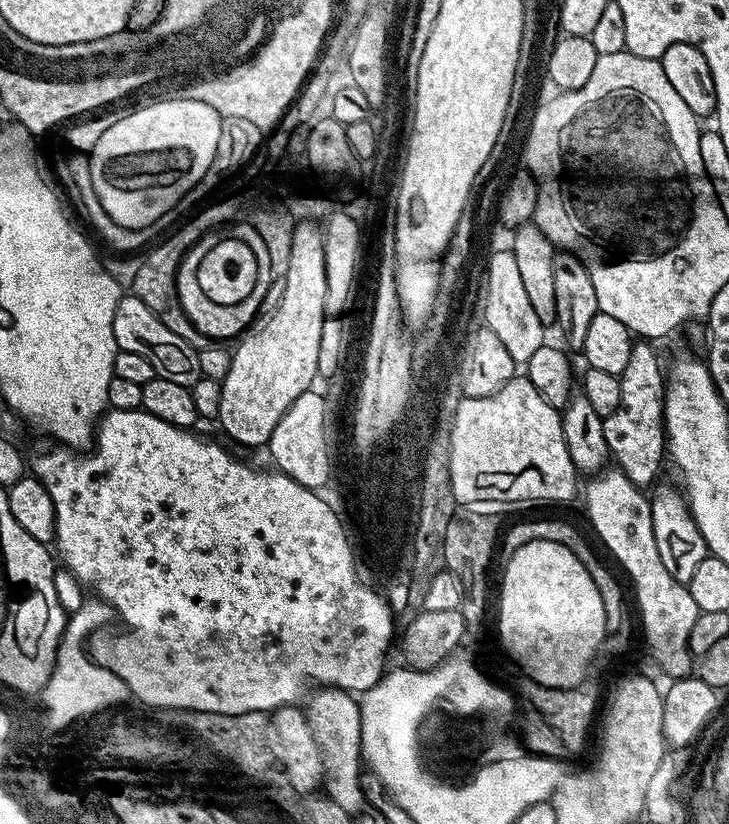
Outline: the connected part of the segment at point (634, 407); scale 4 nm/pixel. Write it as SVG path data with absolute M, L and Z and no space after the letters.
M648 342L633 343L626 370L619 376L622 398L618 410L604 417L602 434L606 434L606 446L615 467L634 482L634 486L648 490L657 483L656 475L666 464L666 437L664 434L664 390L666 372L660 369L660 358Z

